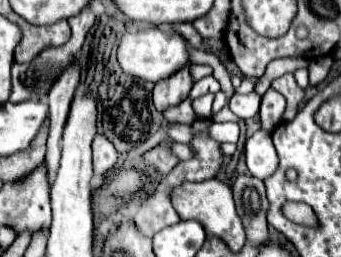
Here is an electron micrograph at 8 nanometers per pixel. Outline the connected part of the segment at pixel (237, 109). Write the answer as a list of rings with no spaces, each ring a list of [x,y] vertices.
[[[255,92],[249,94],[233,94],[233,98],[229,100],[229,108],[235,116],[247,120],[253,118],[259,112],[259,104],[261,104],[261,96]]]

